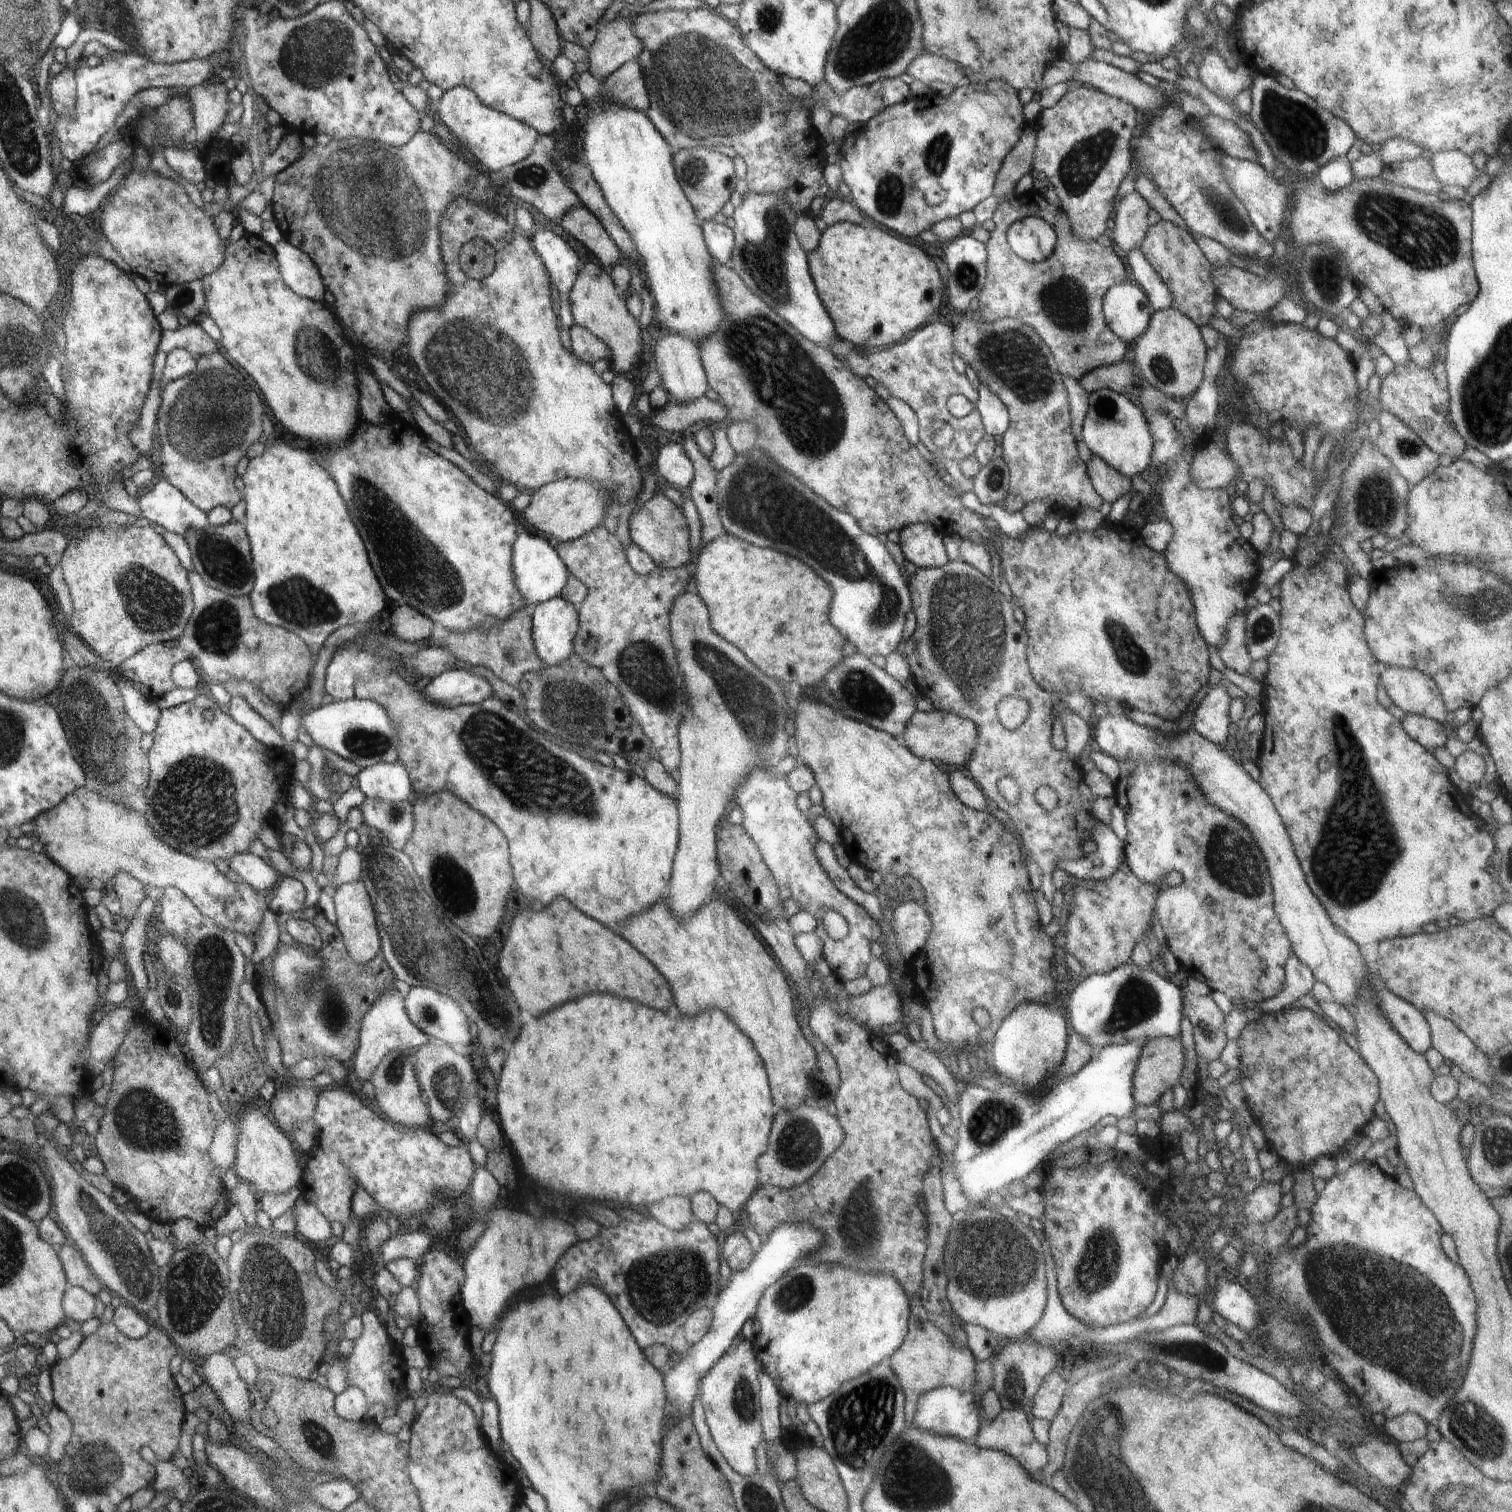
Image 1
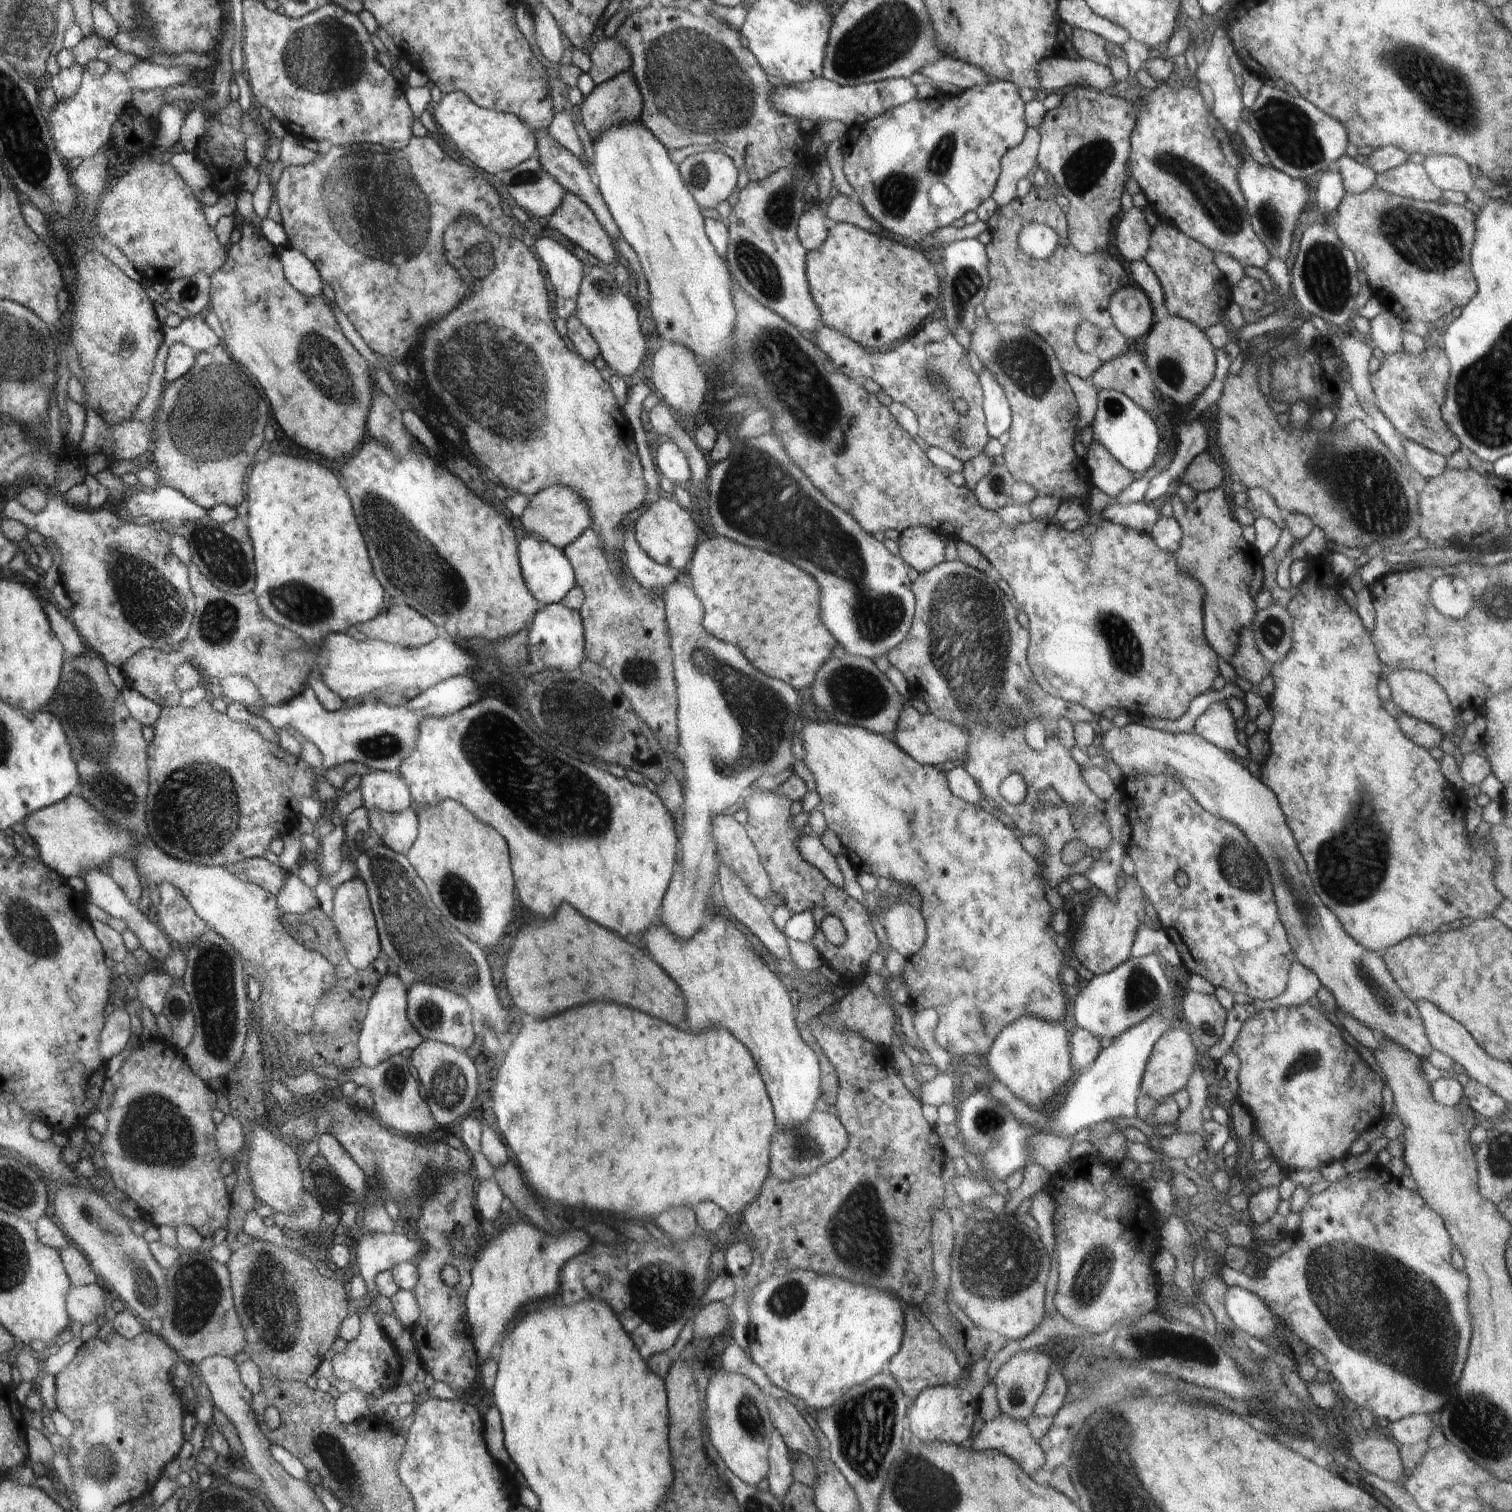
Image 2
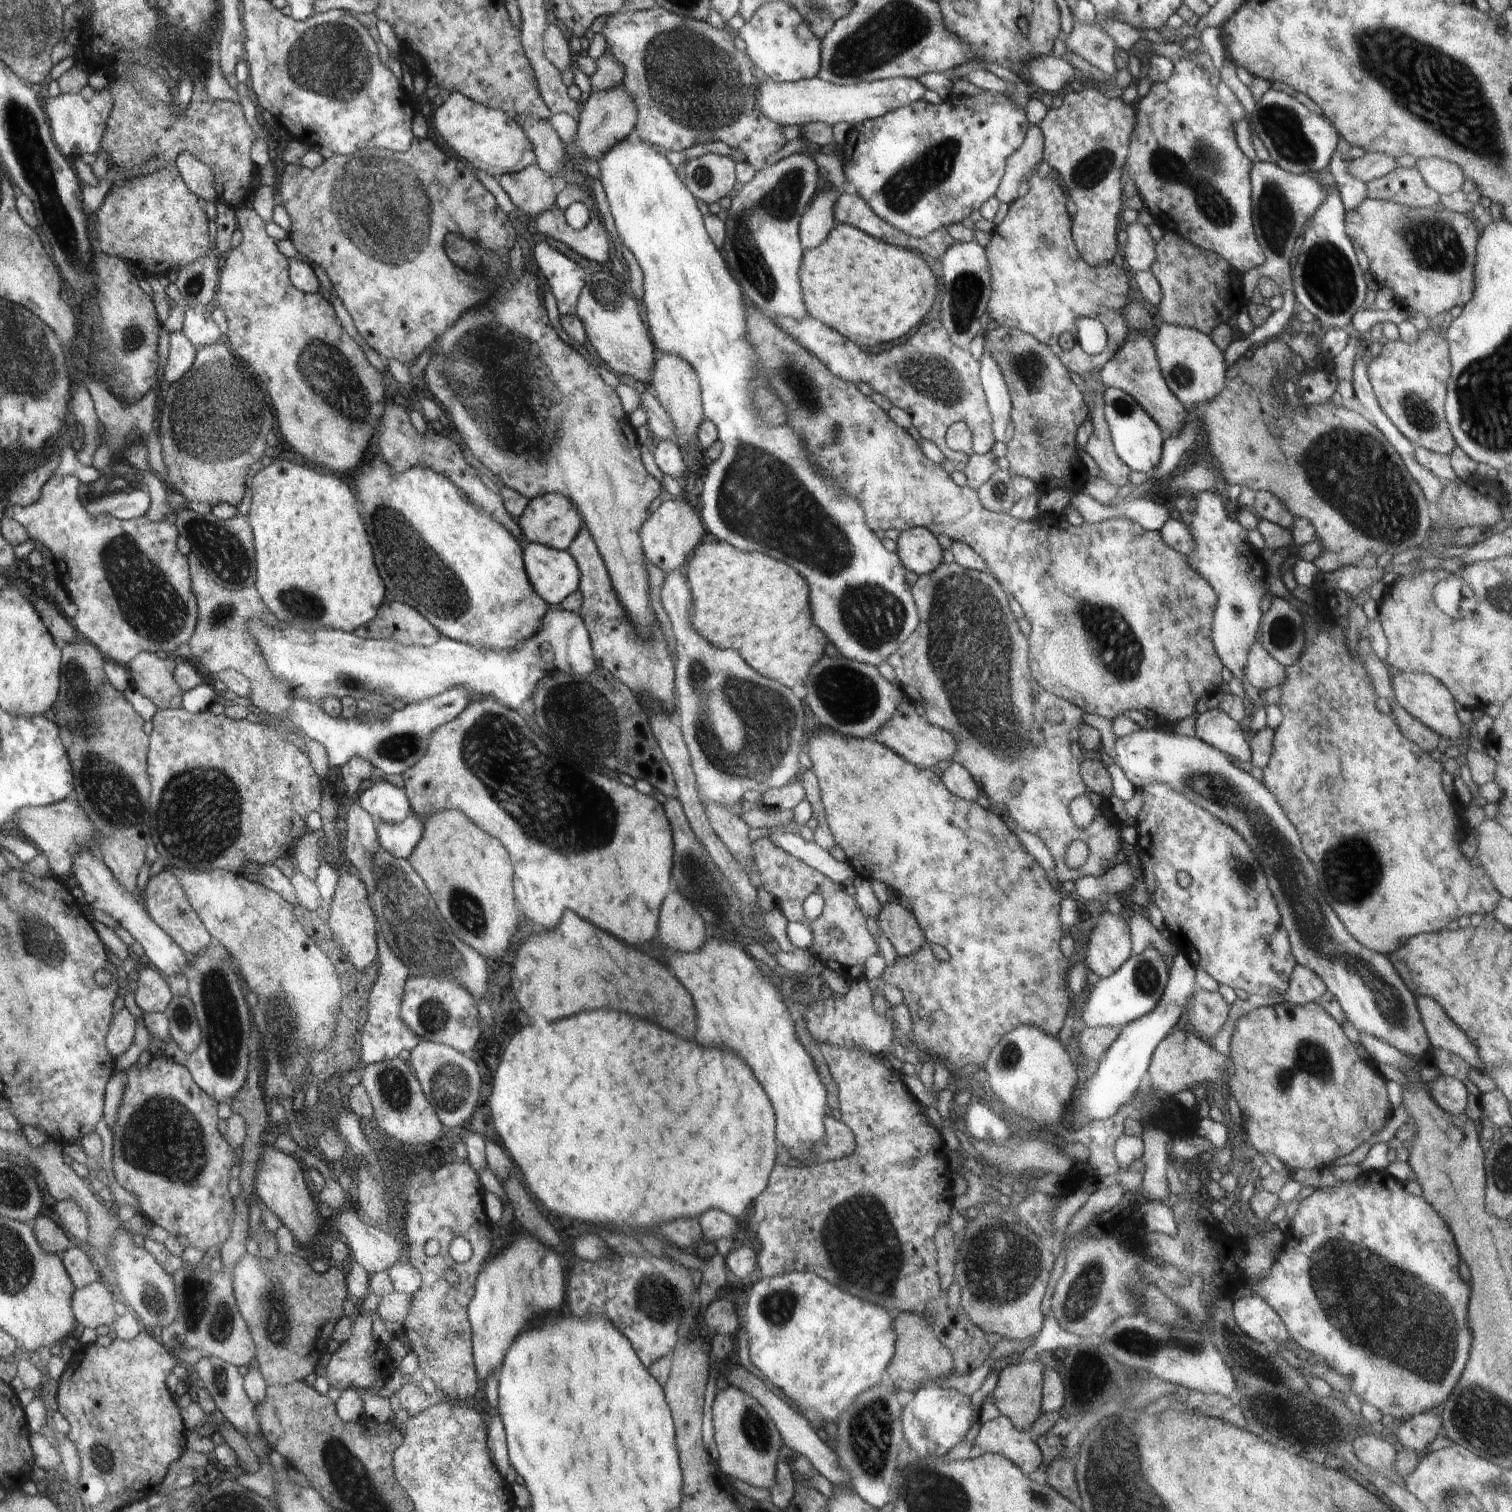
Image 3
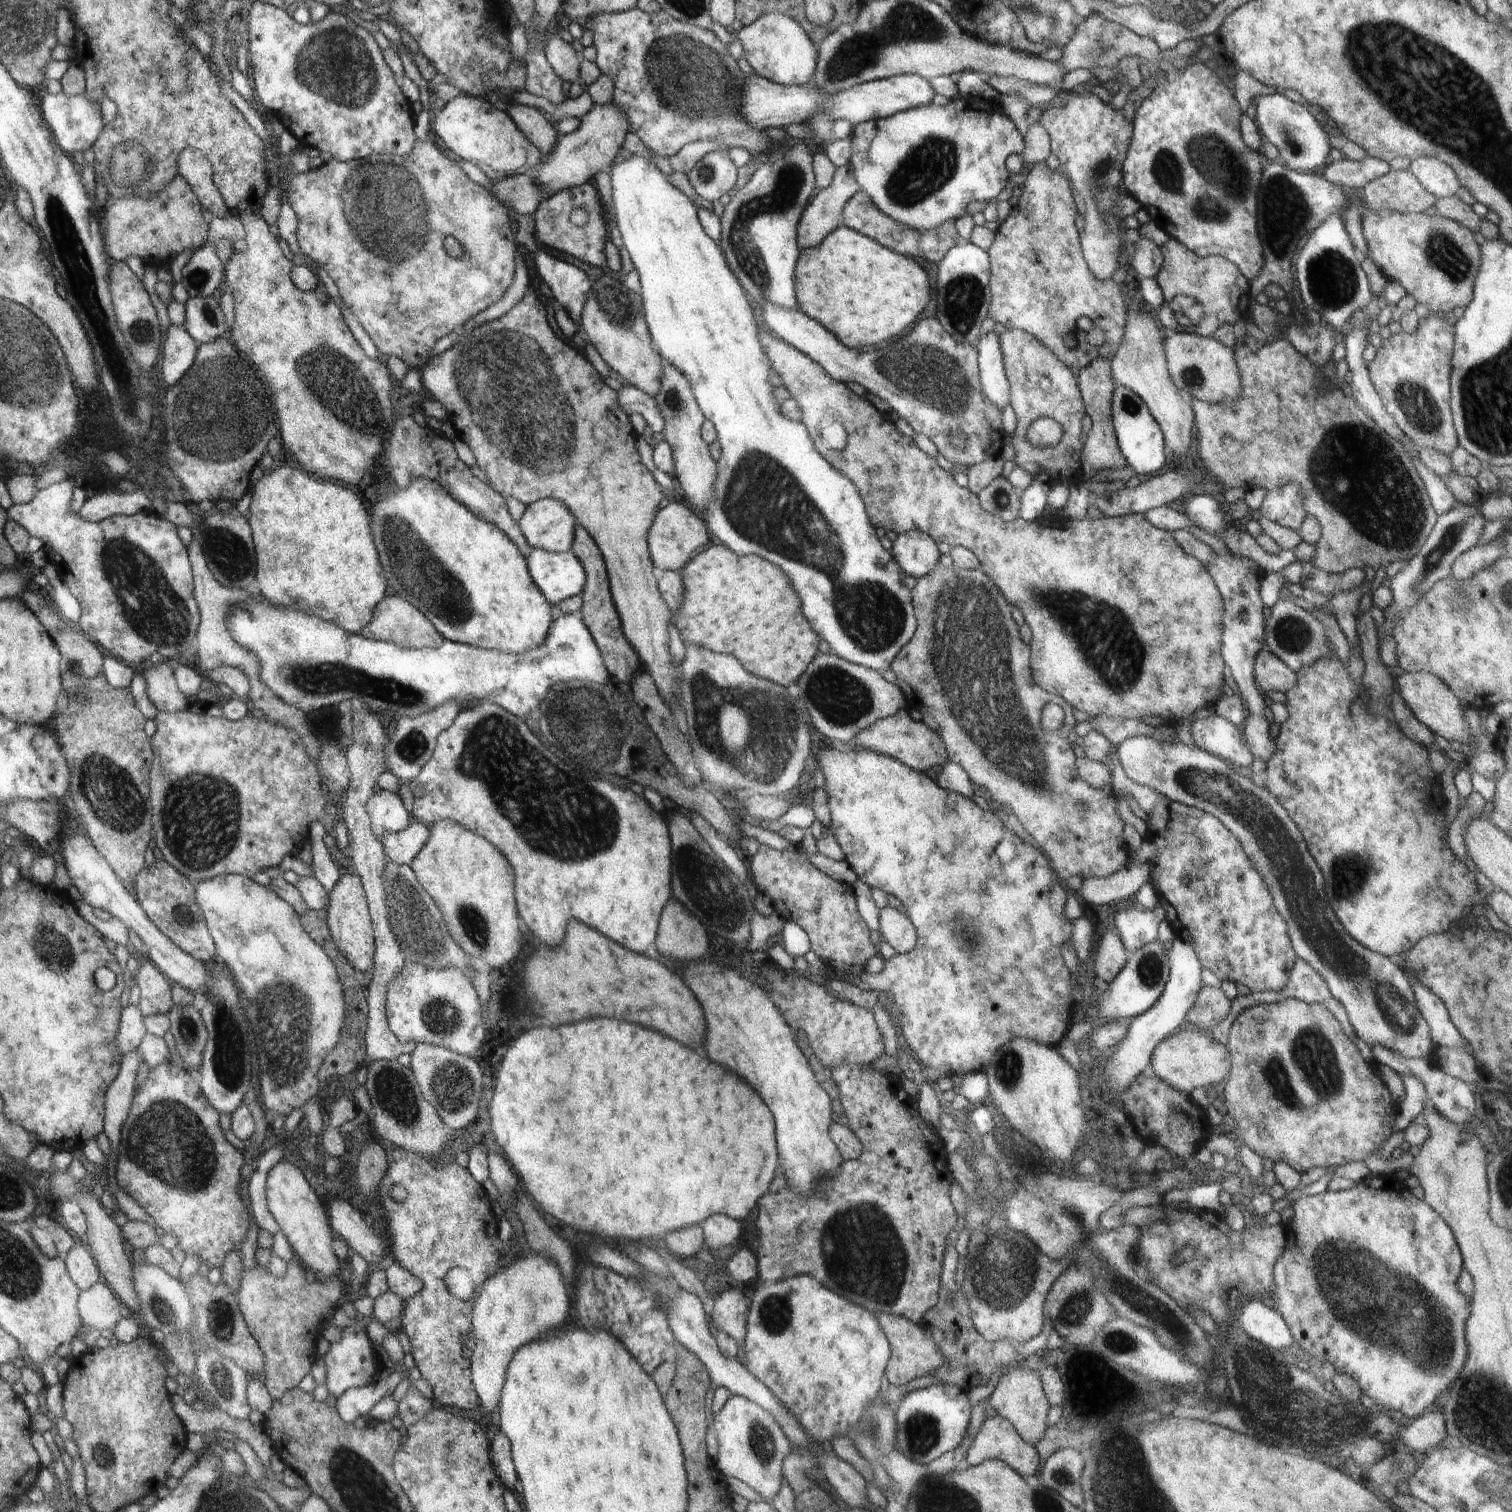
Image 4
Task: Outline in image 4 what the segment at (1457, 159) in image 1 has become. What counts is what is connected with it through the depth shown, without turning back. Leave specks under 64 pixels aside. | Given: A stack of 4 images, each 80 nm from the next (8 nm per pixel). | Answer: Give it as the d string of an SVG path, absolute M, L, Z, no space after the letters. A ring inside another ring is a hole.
M1434 157L1411 160L1408 169L1420 184L1436 198L1450 198L1461 187L1456 173L1448 164Z

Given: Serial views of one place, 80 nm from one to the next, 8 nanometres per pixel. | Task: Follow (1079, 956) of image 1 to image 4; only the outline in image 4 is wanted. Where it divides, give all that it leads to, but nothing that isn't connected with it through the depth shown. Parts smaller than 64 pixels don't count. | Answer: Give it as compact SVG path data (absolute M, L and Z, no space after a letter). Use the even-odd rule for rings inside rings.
M1112 928L1105 932L1097 949L1094 972L1100 980L1111 983L1126 964L1128 952Z

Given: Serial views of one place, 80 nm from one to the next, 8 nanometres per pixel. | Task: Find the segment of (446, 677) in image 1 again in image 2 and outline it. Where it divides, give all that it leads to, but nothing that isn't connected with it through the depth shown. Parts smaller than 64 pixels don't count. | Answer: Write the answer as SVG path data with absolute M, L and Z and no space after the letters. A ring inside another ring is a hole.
M452 677L430 687L416 700L390 707L370 699L358 702L354 707L329 712L322 707L310 686L305 686L285 705L270 707L248 705L251 713L262 717L275 727L293 726L305 740L313 742L322 753L322 770L342 766L346 762L358 762L368 768L375 768L398 774L399 766L416 750L420 723L427 718L444 718L456 714L474 704L480 698L479 685L468 677Z

